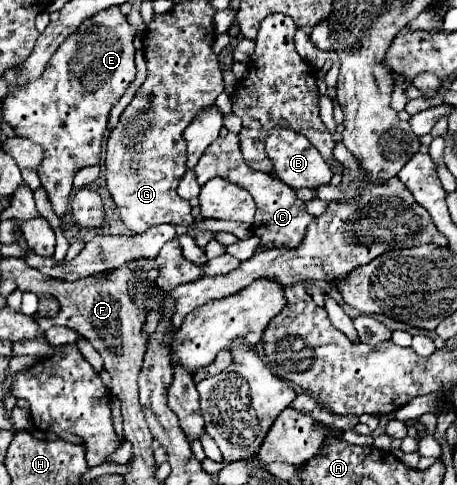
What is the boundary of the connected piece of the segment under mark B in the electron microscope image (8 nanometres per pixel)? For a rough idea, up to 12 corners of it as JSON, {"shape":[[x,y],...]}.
{"shape":[[270,131],[266,153],[292,189],[328,185],[334,175],[304,135]]}

